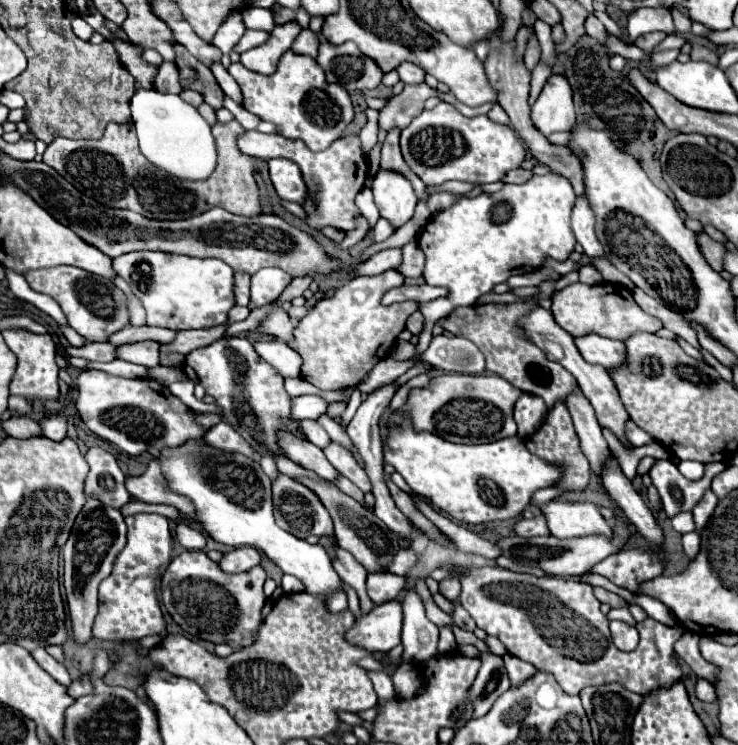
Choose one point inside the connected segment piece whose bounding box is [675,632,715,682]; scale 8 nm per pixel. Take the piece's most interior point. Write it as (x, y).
(687, 647)

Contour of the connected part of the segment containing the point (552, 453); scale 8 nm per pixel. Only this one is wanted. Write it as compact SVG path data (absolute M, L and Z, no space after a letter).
M557 402L547 412L547 418L541 424L541 428L535 434L531 434L525 440L525 444L533 454L537 454L537 456L541 456L541 458L545 458L549 462L559 462L559 464L565 466L565 474L563 474L563 478L561 478L561 482L557 486L565 486L569 492L581 492L587 486L593 470L591 470L585 454L581 452L579 438L577 438L577 432L575 432L575 426L573 426L573 420L571 420L571 414L569 414L565 402Z

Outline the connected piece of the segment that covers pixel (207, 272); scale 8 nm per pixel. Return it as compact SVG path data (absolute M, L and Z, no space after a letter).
M129 252L113 258L113 270L131 286L147 312L147 326L169 330L191 330L227 324L227 314L235 306L233 270L221 260L201 260L165 252Z

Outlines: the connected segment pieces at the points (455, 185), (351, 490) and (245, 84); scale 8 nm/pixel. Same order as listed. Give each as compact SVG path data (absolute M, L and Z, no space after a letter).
M447 182L445 186L439 186L439 188L427 188L429 192L439 192L439 190L451 190L451 192L457 192L457 194L467 194L471 192L475 186L469 184L469 182Z
M339 476L339 480L335 482L337 486L341 486L341 490L347 494L347 496L351 496L351 498L355 498L359 504L363 504L365 506L365 500L363 500L363 492L351 482L351 480L347 480L345 476Z
M289 50L281 56L279 68L271 76L251 72L240 62L232 63L227 70L241 88L245 110L265 122L273 122L281 136L303 140L313 152L325 150L331 142L343 136L343 130L353 120L353 106L347 90L325 82L325 74L313 58L297 56Z

